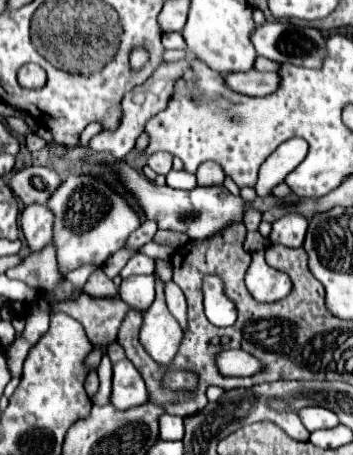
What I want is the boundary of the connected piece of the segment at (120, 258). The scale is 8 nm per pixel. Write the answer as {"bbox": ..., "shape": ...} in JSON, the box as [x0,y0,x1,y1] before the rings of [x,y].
{"bbox":[104,249,136,279],"shape":[[[132,249],[116,251],[116,253],[108,259],[108,263],[104,265],[104,273],[106,273],[110,279],[114,279],[114,277],[122,271],[122,267],[128,263],[128,259],[130,259],[132,255],[136,255],[136,251],[132,251]]]}

